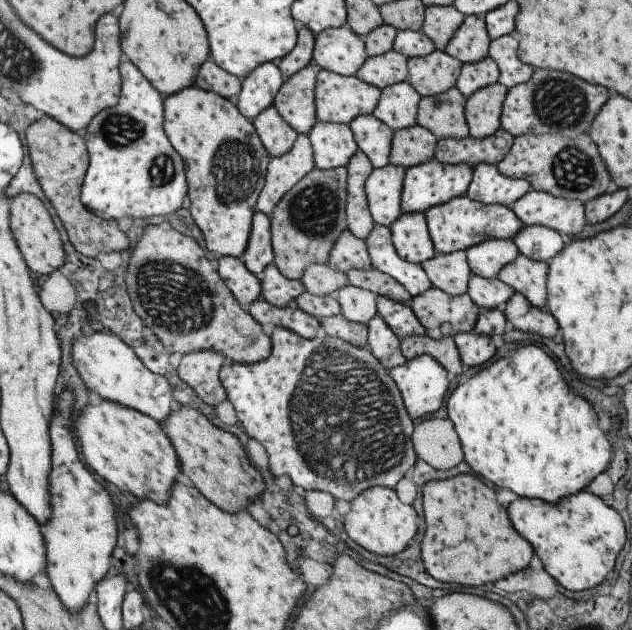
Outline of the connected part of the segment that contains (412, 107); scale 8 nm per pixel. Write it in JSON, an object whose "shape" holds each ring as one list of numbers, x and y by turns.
{"shape":[[408,79,390,85,381,91,381,99,373,117,388,125,394,132,416,124,421,96,417,94]]}

